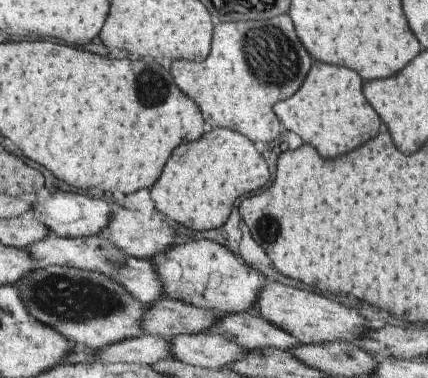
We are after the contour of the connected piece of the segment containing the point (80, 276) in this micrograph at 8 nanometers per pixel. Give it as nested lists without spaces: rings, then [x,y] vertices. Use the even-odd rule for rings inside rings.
[[[54,265],[47,266],[46,268],[36,268],[34,272],[31,272],[26,278],[23,278],[20,282],[16,283],[18,290],[23,298],[24,306],[27,307],[29,312],[34,318],[38,318],[40,322],[45,325],[51,326],[54,330],[58,330],[60,334],[66,336],[72,343],[82,343],[93,350],[100,350],[105,346],[112,346],[119,342],[128,340],[129,338],[138,338],[146,334],[143,331],[143,325],[145,314],[149,311],[150,305],[142,304],[138,299],[135,299],[116,279],[112,279],[109,276],[97,273],[88,272],[87,270],[80,270],[75,268],[68,268],[65,266]]]

